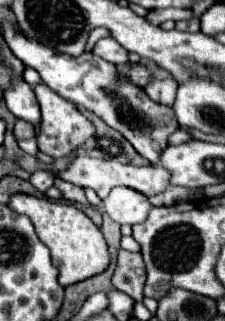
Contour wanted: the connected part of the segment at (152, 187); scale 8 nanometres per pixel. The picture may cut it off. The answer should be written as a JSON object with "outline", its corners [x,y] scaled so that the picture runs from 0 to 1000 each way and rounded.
{"outline":[[[338,489],[293,539],[267,539],[267,551],[284,551],[293,564],[311,564],[320,576],[347,583],[400,583],[436,601],[444,620],[462,620],[498,583],[578,583],[596,595],[622,595],[631,607],[693,607],[711,601],[729,583],[747,583],[756,570],[738,570],[738,533],[720,533],[711,520],[684,514],[649,514],[649,520],[596,520],[596,514],[542,514],[516,502],[453,502],[453,495],[409,495],[409,489]]]}

